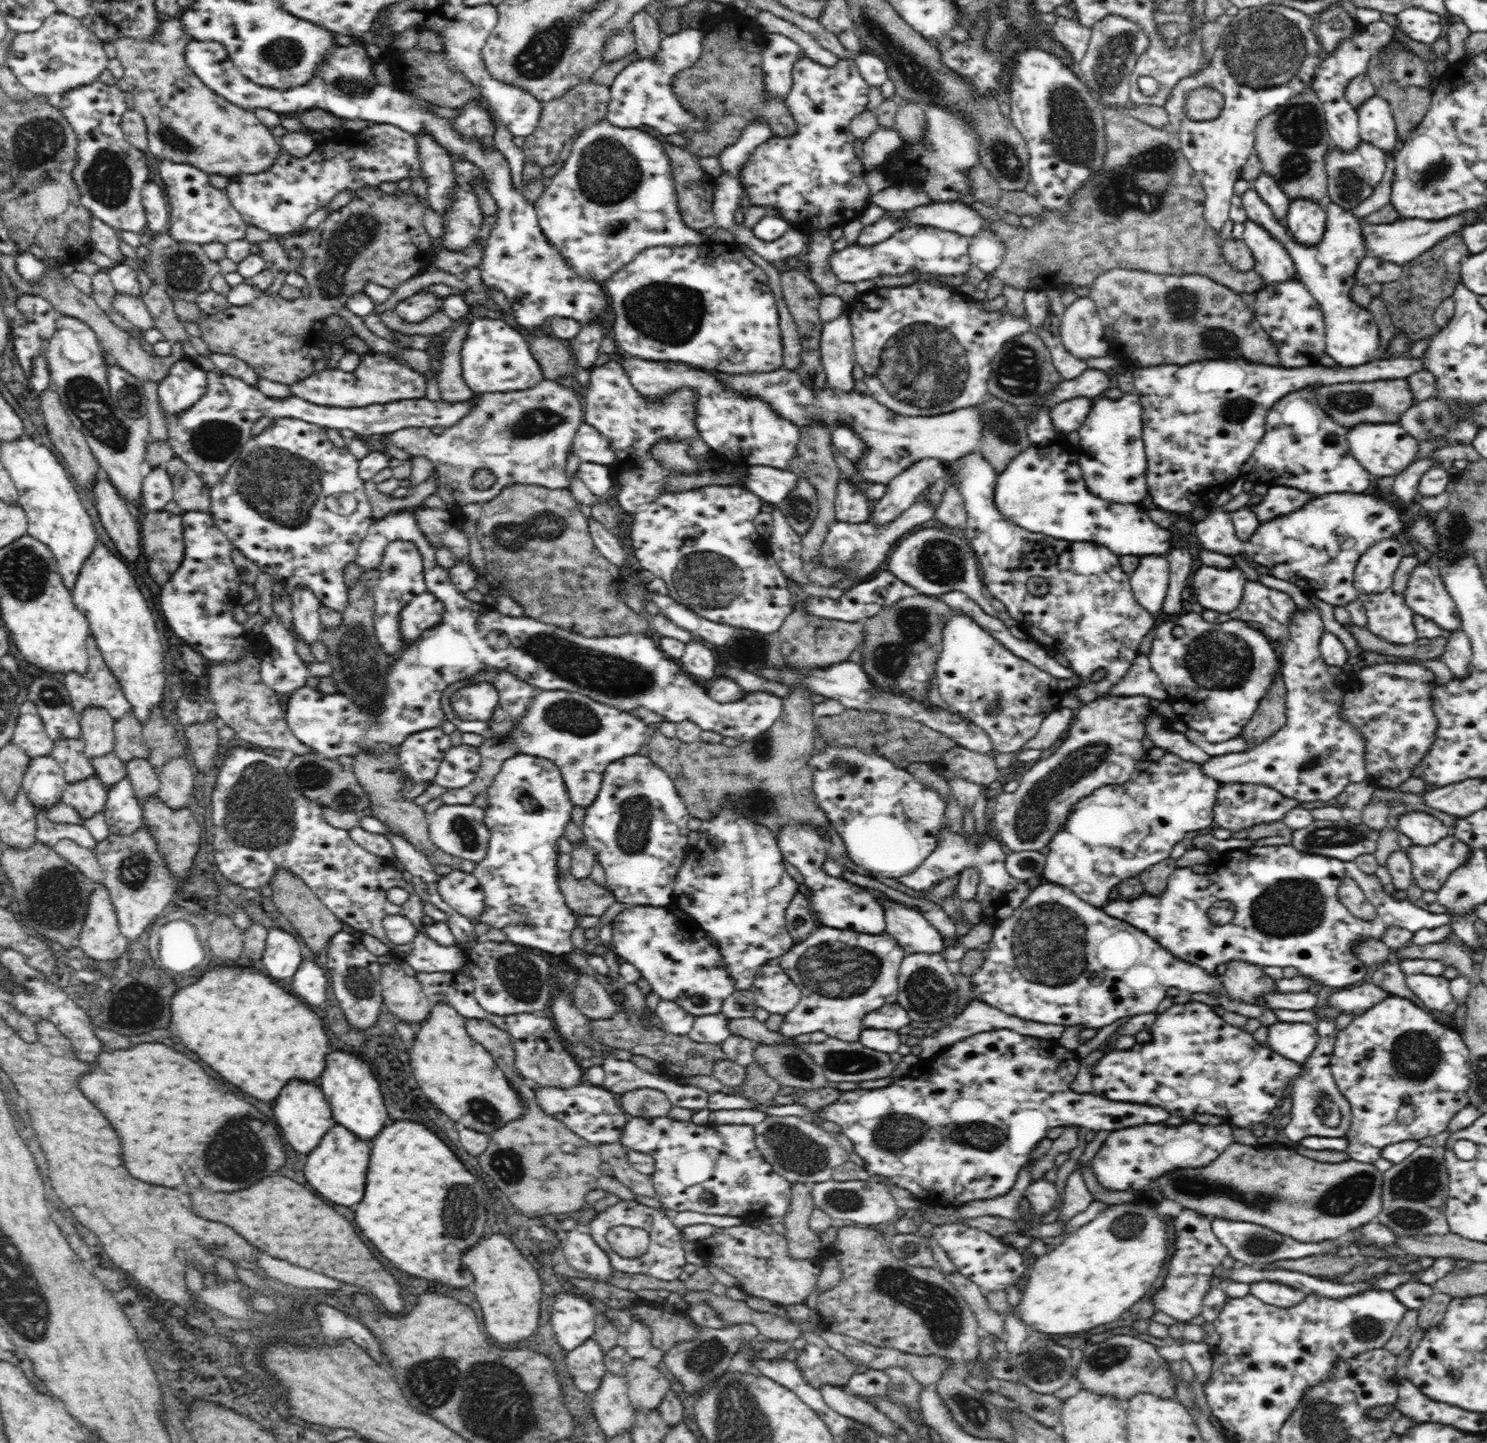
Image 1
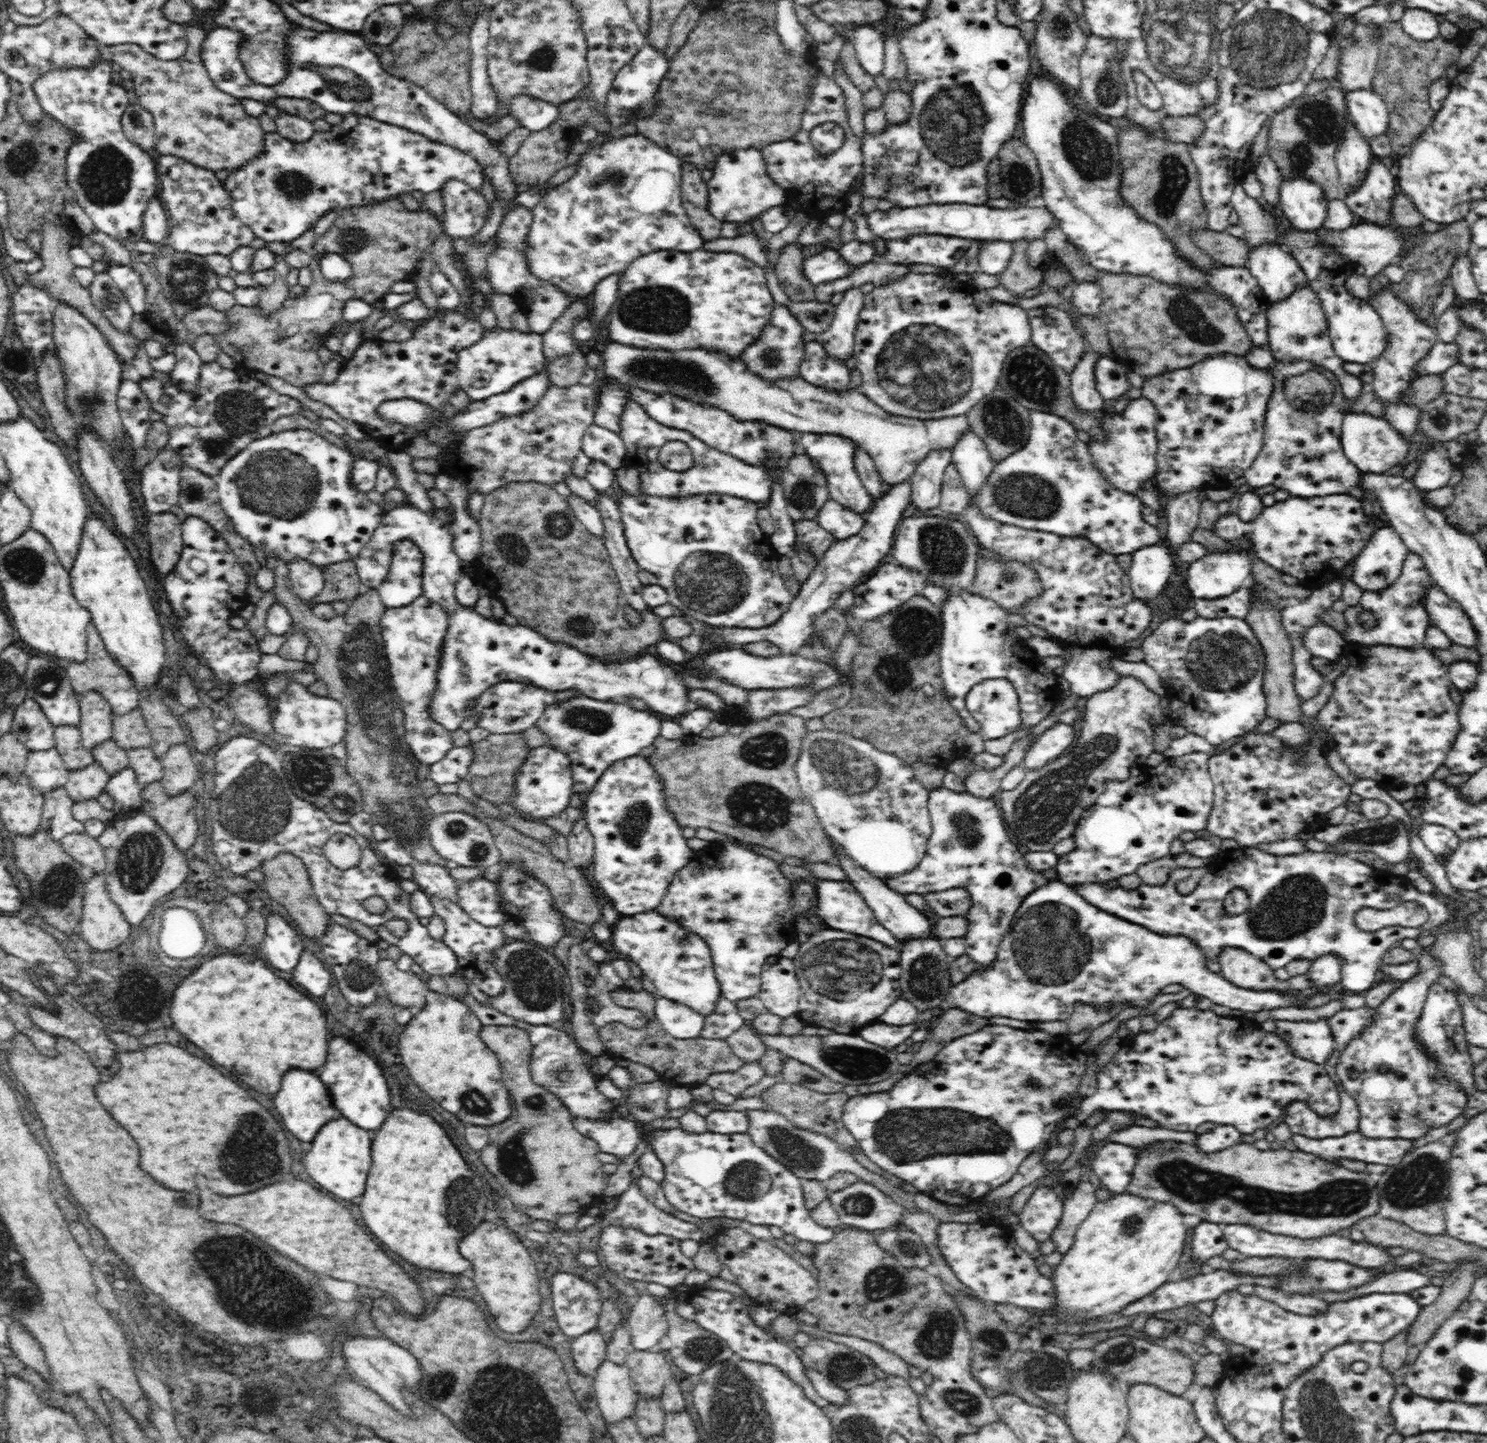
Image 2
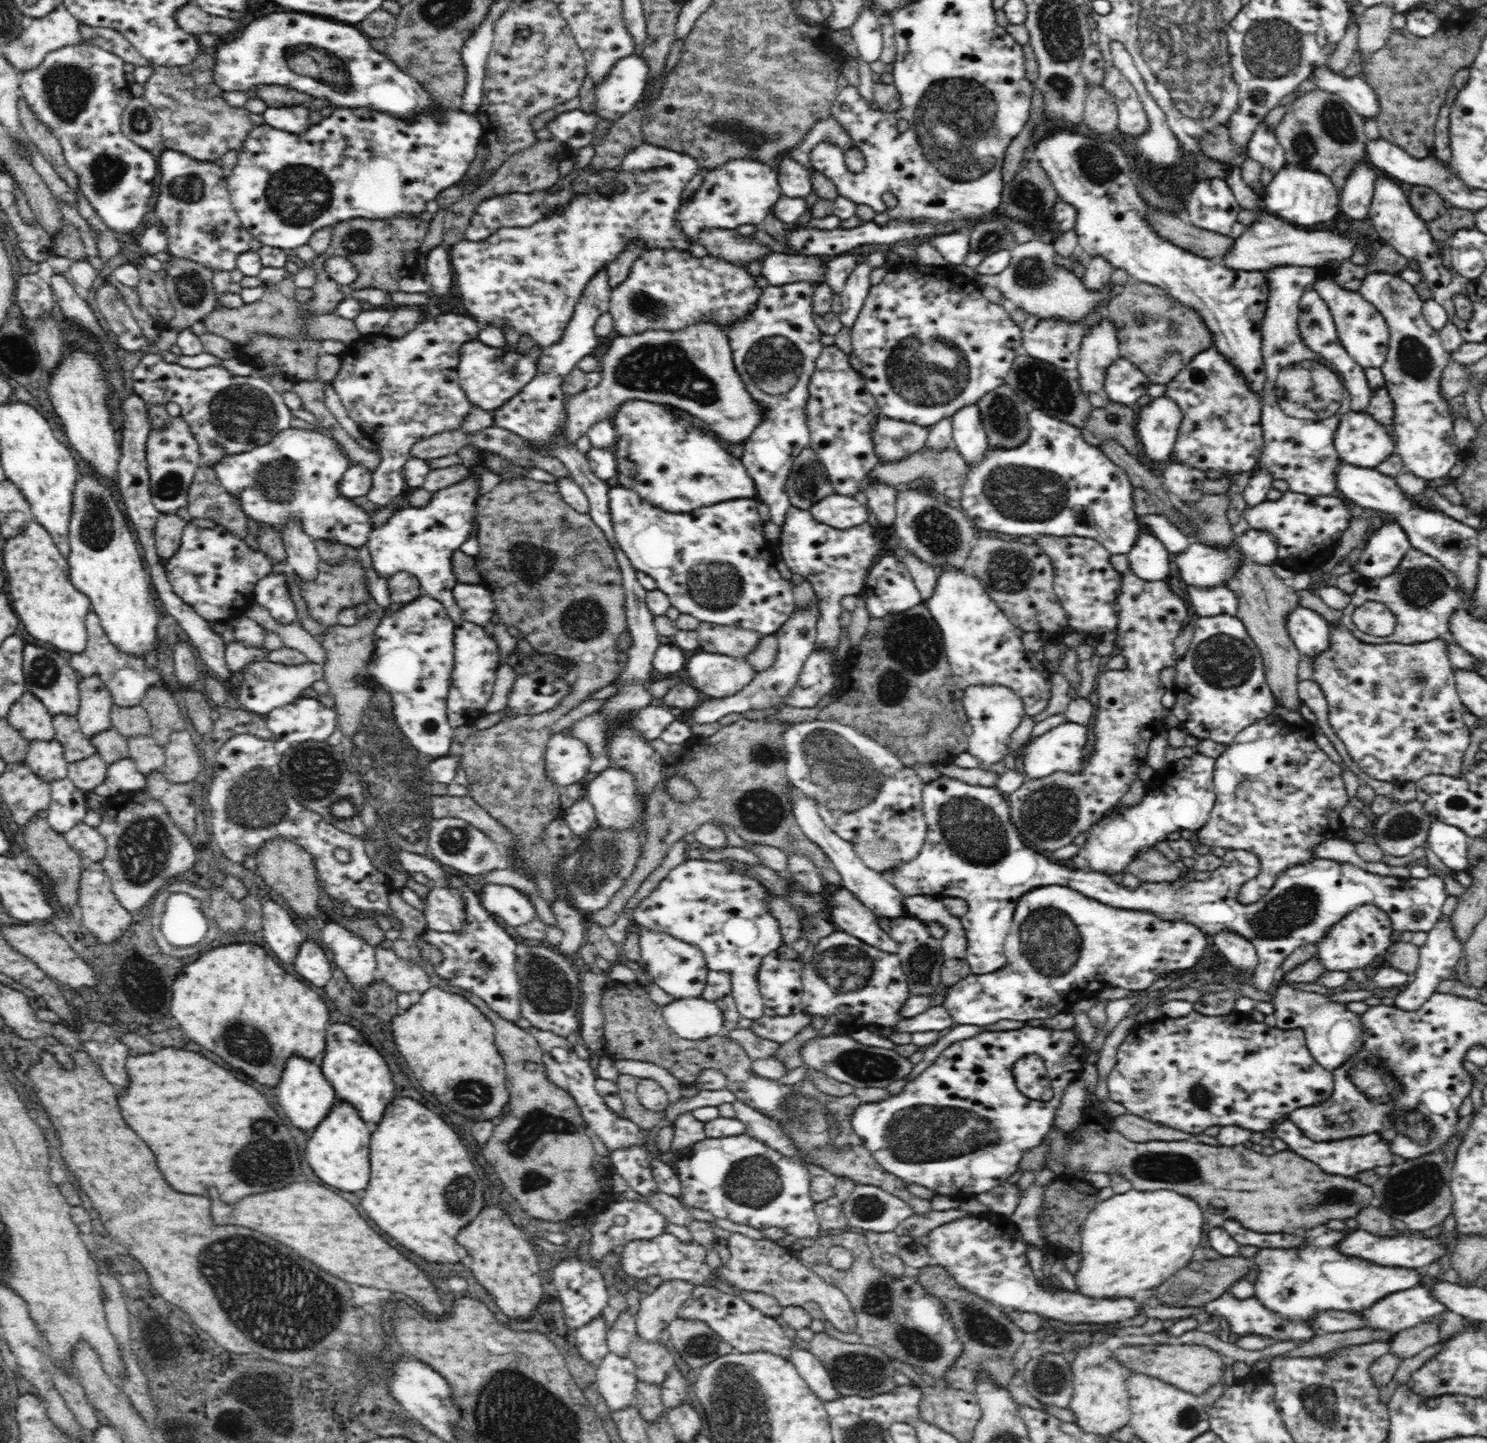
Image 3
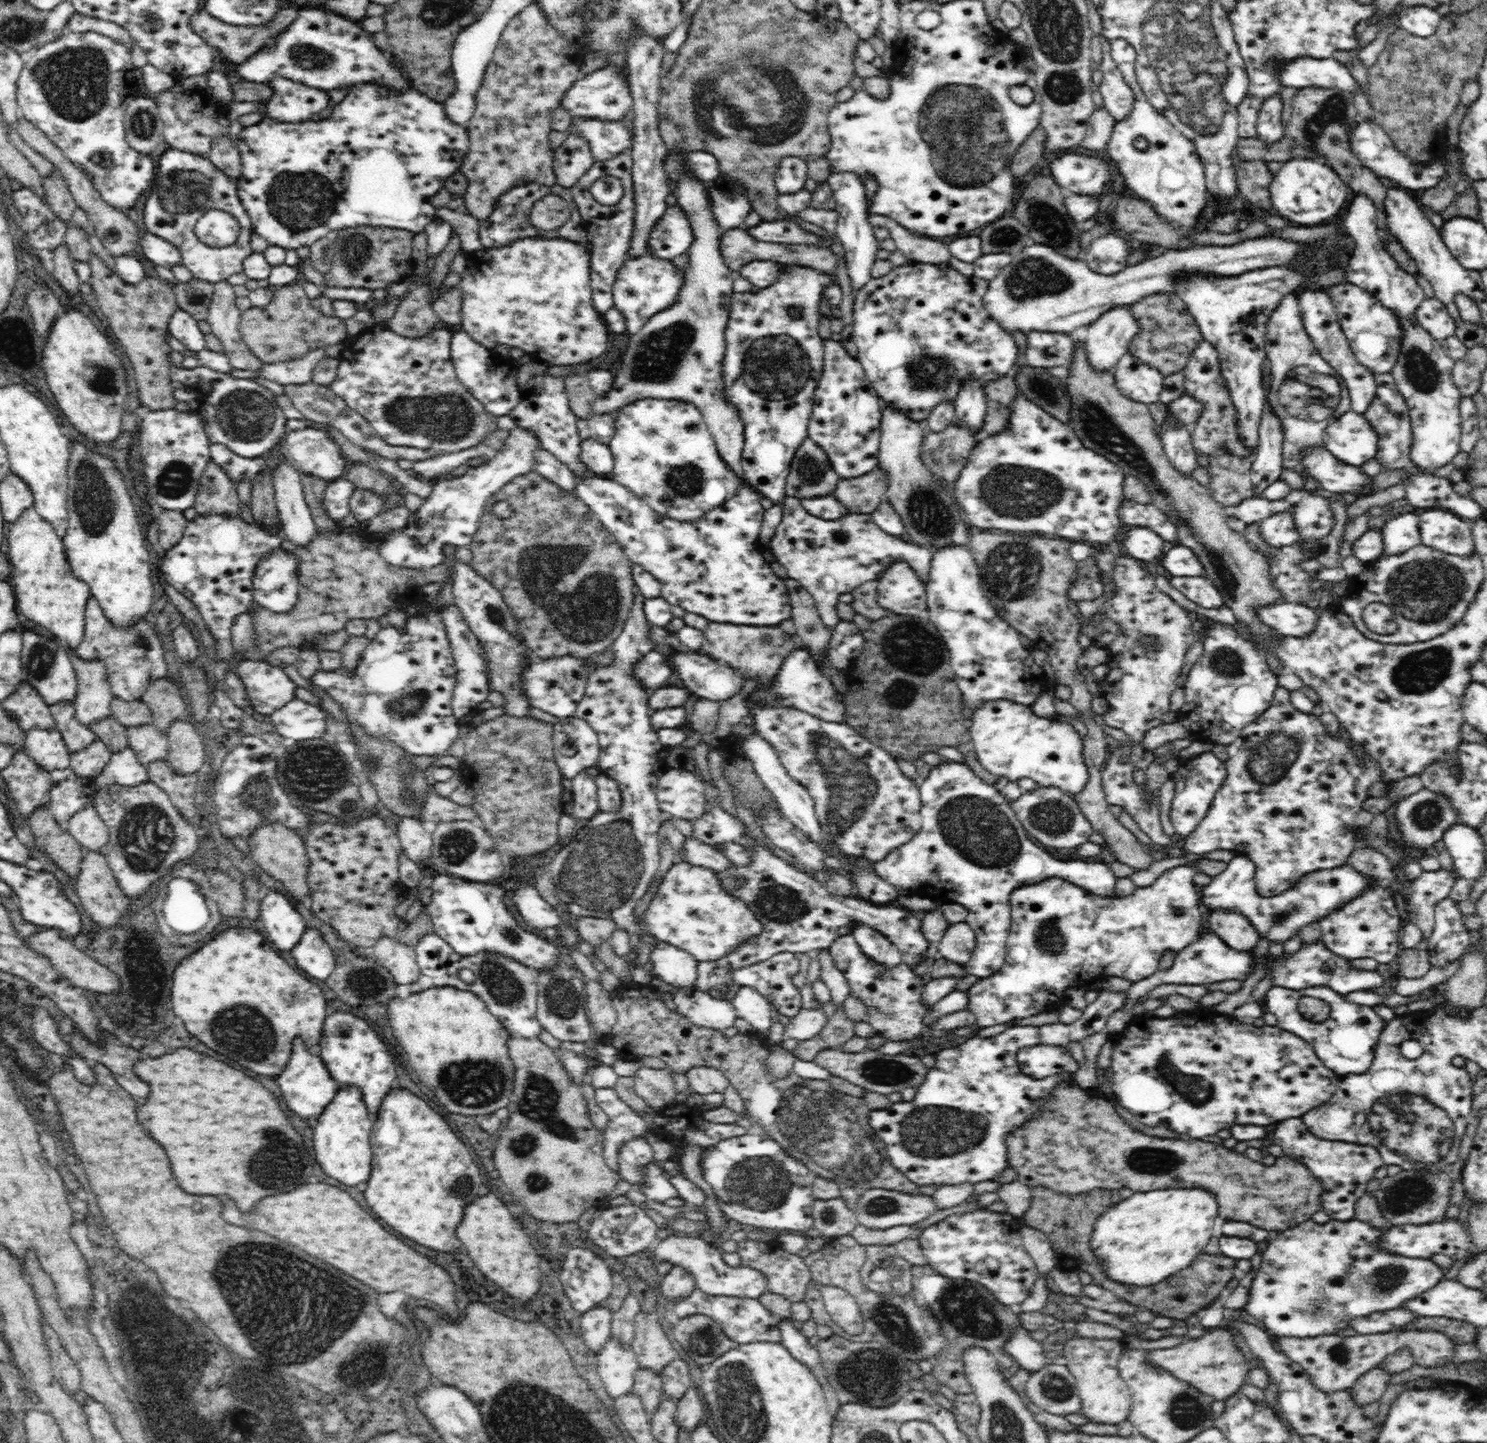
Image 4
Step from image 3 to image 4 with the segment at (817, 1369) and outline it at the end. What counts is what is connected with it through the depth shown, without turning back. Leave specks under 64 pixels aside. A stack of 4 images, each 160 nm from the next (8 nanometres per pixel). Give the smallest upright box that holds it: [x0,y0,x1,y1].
[778,1318,821,1370]

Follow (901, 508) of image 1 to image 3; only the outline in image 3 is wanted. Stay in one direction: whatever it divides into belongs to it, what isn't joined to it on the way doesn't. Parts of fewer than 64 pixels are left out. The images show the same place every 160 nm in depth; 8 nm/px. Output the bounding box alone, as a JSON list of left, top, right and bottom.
[692,602,818,725]

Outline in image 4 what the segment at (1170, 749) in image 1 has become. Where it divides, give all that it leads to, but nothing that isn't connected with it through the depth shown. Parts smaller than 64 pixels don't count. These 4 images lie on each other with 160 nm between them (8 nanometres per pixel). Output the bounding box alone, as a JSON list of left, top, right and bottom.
[1184,687,1390,896]

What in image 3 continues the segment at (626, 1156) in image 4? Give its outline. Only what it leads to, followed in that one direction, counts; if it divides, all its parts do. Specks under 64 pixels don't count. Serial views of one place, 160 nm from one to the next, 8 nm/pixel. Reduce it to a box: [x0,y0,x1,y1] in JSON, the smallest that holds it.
[527,1027,647,1152]

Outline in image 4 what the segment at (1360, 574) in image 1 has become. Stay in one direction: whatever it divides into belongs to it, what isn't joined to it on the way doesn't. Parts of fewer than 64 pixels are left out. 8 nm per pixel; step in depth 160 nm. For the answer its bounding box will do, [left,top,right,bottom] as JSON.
[1381,508,1421,556]

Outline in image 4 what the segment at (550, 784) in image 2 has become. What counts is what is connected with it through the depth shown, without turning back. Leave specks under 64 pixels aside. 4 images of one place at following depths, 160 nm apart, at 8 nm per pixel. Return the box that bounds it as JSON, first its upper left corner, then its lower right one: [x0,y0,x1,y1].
[553,717,599,778]

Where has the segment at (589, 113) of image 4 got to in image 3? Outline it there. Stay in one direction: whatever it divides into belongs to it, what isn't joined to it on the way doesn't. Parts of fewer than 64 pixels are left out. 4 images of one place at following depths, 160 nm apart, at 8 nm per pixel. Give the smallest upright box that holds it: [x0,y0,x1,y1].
[592,55,650,124]

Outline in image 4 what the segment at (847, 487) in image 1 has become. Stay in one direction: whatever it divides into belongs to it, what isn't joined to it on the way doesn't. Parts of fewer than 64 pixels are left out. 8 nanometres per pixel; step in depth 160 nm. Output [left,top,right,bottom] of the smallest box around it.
[808,339,882,480]

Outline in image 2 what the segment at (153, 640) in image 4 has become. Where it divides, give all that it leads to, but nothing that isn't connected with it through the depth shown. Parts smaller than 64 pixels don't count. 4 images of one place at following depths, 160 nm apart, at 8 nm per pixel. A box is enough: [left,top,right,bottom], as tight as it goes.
[65,622,143,715]

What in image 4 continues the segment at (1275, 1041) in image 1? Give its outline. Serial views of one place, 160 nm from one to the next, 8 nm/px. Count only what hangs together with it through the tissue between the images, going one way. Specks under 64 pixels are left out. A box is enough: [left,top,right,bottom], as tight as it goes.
[1264,986,1385,1075]

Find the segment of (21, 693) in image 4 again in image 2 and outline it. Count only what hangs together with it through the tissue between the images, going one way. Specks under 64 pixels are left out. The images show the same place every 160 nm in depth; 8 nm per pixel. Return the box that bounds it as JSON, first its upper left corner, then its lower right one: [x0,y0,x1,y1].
[11,698,55,752]

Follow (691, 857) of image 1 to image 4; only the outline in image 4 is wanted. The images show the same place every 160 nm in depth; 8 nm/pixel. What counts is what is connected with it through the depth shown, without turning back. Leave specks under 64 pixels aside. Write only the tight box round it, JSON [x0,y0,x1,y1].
[644,861,773,1031]

